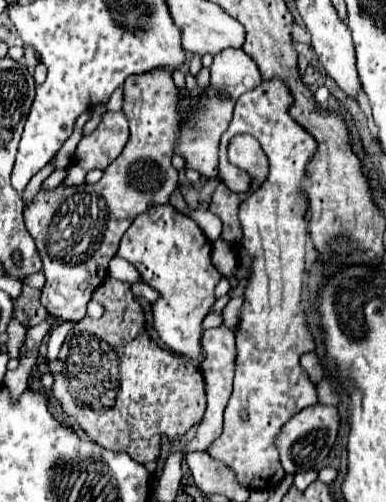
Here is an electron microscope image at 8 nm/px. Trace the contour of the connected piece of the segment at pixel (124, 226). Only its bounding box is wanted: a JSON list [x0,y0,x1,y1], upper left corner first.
[24,70,180,322]

